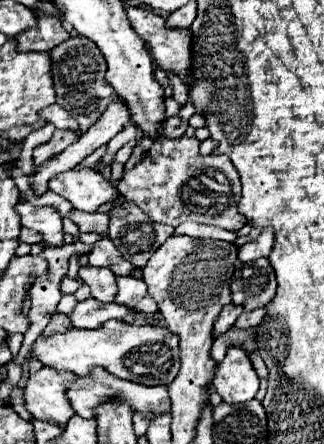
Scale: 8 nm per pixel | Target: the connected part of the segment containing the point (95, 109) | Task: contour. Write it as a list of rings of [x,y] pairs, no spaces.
[[[71,36],[51,52],[51,74],[55,82],[55,94],[57,94],[57,104],[63,106],[77,122],[81,132],[85,132],[95,118],[105,110],[105,106],[115,98],[113,88],[105,82],[105,72],[107,72],[107,62],[101,56],[101,50],[85,36]]]

